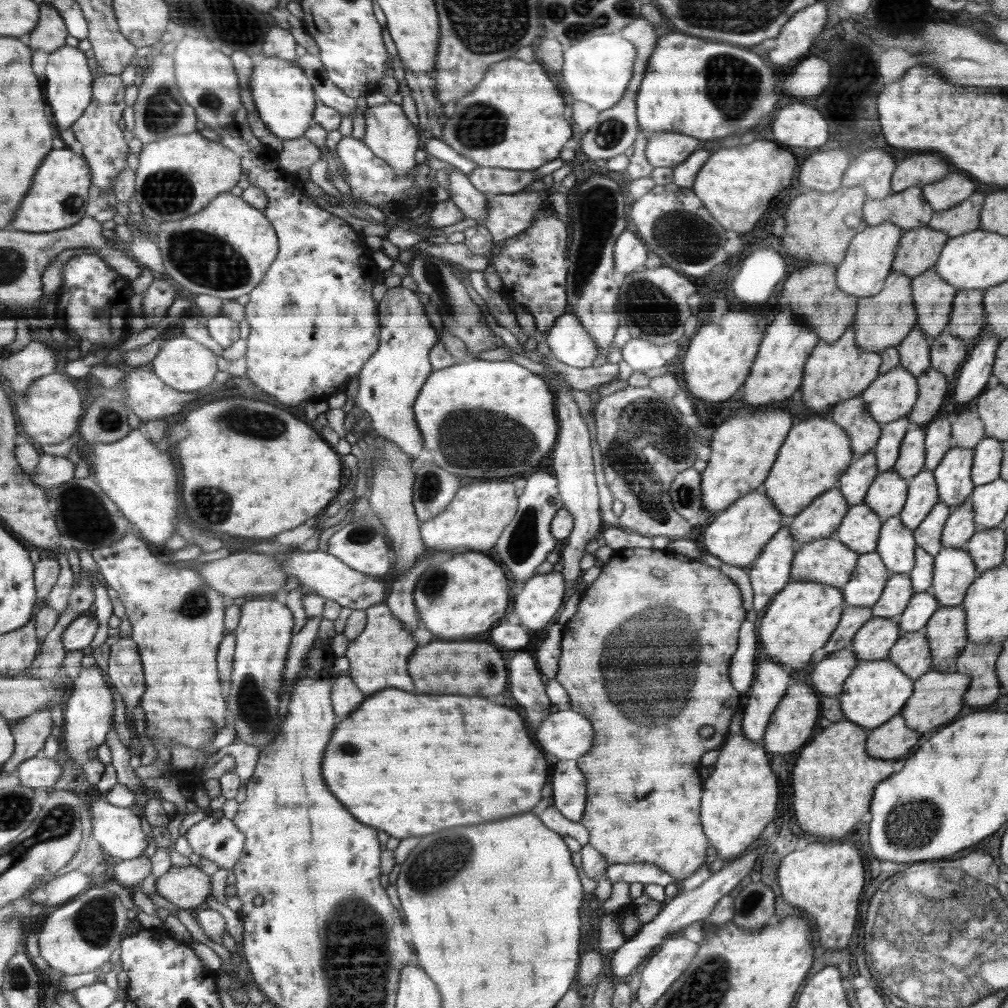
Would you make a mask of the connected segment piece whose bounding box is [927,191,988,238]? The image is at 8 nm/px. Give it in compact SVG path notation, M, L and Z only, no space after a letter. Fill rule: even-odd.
M983 191L973 192L968 199L963 200L956 207L948 211L935 212L928 221L927 227L941 230L949 238L972 232L979 228L979 216L987 197L988 195Z

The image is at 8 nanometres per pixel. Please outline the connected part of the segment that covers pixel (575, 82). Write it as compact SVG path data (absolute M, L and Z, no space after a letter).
M621 32L592 36L570 46L564 56L562 80L568 92L578 101L587 102L597 108L599 112L614 107L628 90L628 84L633 78L633 67L637 59L636 48L628 42Z

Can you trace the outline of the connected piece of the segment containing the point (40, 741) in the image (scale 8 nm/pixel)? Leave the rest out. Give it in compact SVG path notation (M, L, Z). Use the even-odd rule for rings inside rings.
M52 709L38 711L28 718L14 723L13 731L17 740L17 751L2 770L16 772L22 763L38 756L44 748L48 738L54 730L54 716Z

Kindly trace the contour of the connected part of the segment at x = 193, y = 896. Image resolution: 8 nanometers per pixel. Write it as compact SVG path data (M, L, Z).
M196 865L170 868L156 880L156 892L181 909L194 909L206 902L212 895L208 874Z

